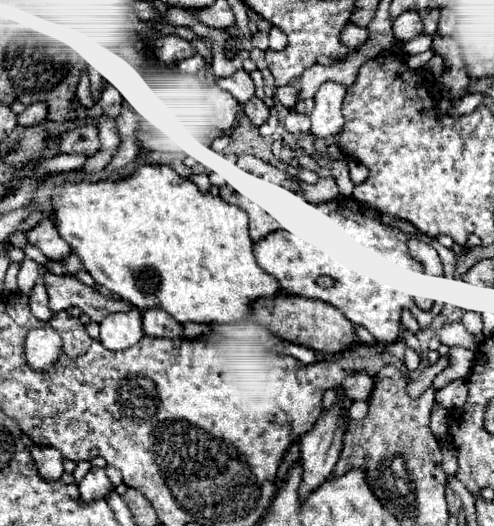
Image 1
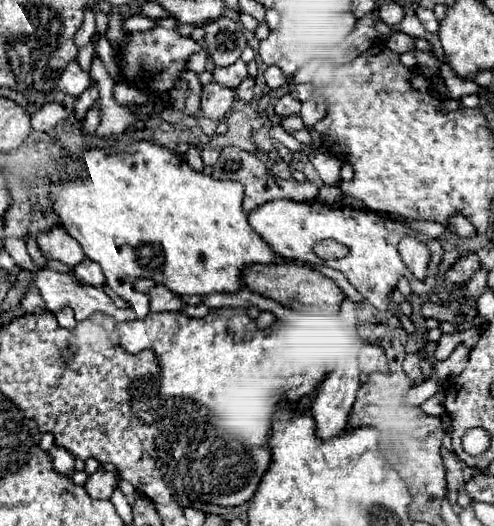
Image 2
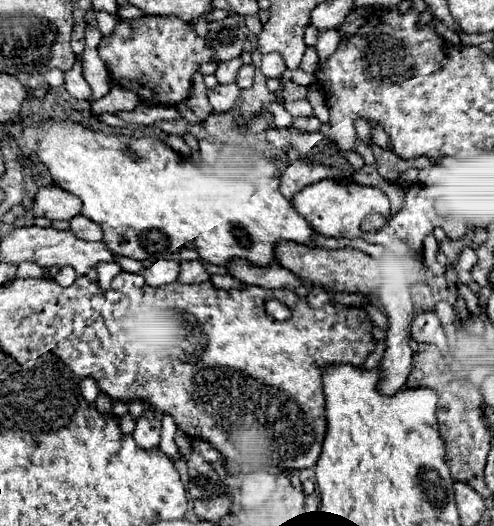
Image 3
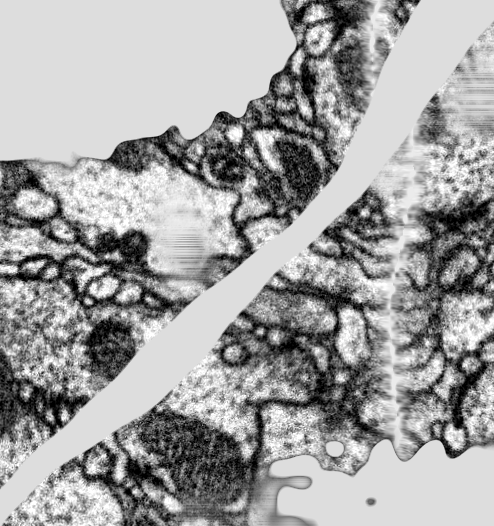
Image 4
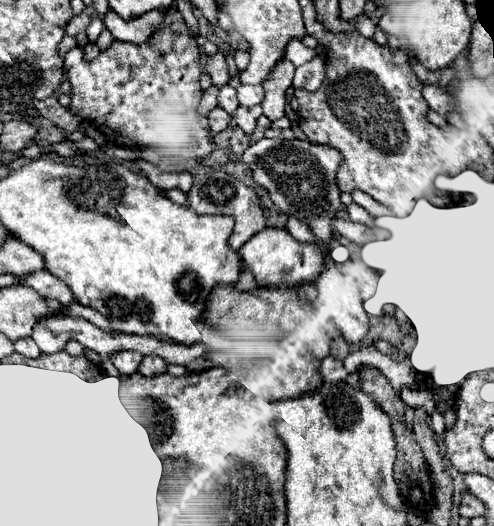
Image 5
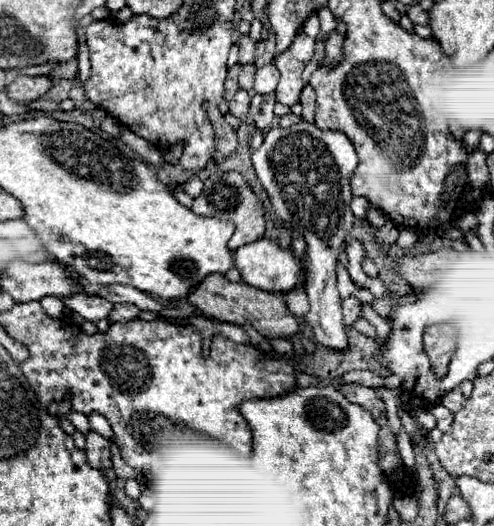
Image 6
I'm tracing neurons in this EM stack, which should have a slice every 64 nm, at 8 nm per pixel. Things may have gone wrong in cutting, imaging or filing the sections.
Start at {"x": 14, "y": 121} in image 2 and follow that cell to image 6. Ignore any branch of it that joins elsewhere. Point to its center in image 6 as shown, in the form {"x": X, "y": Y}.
{"x": 24, "y": 90}

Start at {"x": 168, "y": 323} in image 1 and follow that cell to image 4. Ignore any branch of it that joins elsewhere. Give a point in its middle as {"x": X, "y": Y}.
{"x": 129, "y": 294}

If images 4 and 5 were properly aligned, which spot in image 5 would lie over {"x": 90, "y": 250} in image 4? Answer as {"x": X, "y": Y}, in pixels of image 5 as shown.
{"x": 104, "y": 316}

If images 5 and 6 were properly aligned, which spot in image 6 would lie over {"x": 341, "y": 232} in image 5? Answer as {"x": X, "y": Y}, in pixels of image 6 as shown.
{"x": 343, "y": 242}

